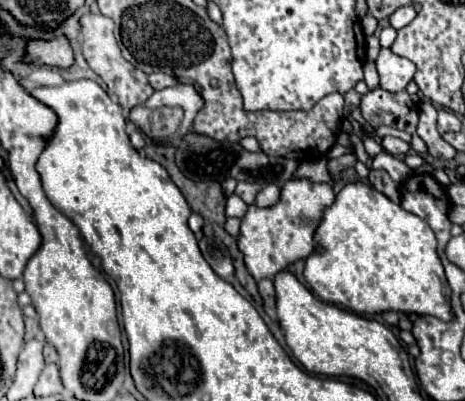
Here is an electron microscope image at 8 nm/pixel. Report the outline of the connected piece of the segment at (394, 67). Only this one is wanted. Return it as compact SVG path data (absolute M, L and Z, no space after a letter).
M381 47L375 63L381 77L381 89L391 91L391 93L403 91L415 75L415 65L409 59L395 55L391 49Z

